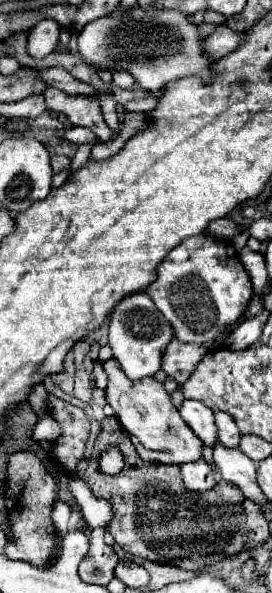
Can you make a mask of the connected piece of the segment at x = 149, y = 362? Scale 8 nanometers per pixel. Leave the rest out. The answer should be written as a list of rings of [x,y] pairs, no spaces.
[[[134,293],[122,299],[120,305],[114,309],[110,317],[108,337],[110,337],[112,353],[122,365],[124,373],[132,379],[144,379],[144,377],[152,377],[160,369],[164,349],[172,341],[174,329],[164,319],[164,315],[156,309],[152,299],[146,297],[146,293]]]

